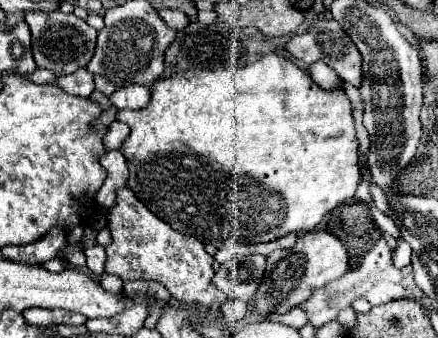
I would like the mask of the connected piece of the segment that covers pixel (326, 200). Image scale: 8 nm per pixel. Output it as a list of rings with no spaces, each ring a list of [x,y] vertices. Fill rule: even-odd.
[[[268,53],[260,57],[256,63],[240,67],[240,69],[216,69],[216,71],[200,71],[200,69],[188,69],[182,73],[176,73],[168,79],[158,79],[152,85],[152,99],[150,105],[140,111],[118,111],[118,121],[124,121],[130,125],[130,137],[122,145],[122,153],[128,161],[130,177],[128,187],[138,195],[142,203],[150,207],[154,215],[158,215],[162,221],[166,221],[172,229],[182,231],[186,235],[198,237],[202,243],[210,243],[216,249],[224,245],[224,241],[236,241],[236,243],[264,243],[274,241],[280,237],[286,237],[290,233],[306,233],[312,231],[326,213],[330,213],[334,207],[348,203],[358,187],[360,181],[360,165],[358,165],[358,139],[354,131],[354,119],[352,109],[346,93],[342,89],[322,89],[306,71],[298,69],[290,59]]]

